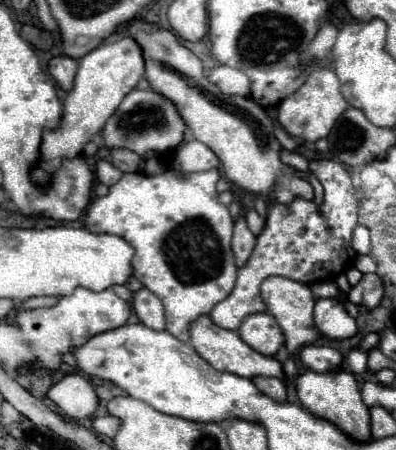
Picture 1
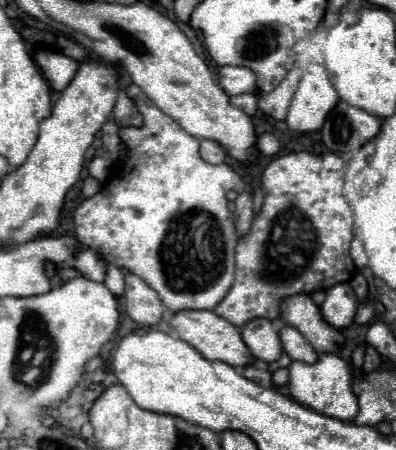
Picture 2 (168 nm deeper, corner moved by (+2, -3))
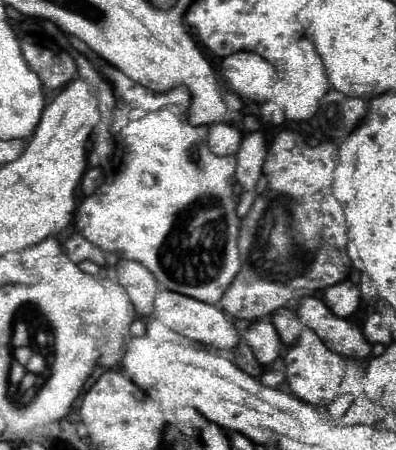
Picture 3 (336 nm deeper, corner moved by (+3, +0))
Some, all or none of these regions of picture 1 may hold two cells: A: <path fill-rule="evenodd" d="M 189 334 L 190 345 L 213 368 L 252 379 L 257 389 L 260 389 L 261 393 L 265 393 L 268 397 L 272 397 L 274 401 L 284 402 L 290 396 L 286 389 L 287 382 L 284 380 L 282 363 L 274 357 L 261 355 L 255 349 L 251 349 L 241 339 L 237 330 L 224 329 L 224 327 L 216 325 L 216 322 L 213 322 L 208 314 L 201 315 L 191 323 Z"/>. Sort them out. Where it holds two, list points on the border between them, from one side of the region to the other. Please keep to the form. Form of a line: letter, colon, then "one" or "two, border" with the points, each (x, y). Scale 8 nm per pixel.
A: two, border (252, 379), (257, 375), (263, 375), (277, 376), (283, 380)

